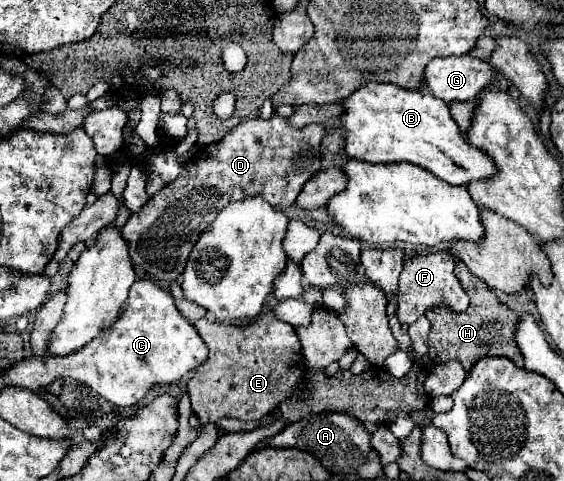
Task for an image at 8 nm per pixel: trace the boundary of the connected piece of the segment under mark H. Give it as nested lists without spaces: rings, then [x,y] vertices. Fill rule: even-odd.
[[[470,275],[470,287],[474,287],[474,293],[470,293],[470,307],[466,311],[452,311],[448,307],[430,309],[426,317],[430,319],[430,333],[428,333],[428,355],[434,363],[446,363],[450,359],[456,359],[462,363],[462,367],[468,371],[478,359],[498,355],[508,357],[516,365],[522,365],[522,353],[514,341],[514,325],[516,325],[516,313],[508,309],[504,303],[498,301],[498,297],[480,281],[478,277]]]

